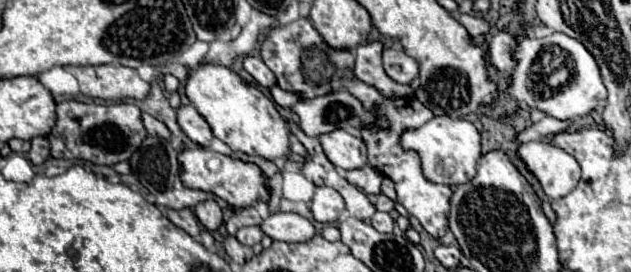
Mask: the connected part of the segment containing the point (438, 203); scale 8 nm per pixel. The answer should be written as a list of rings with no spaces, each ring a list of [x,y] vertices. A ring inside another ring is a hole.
[[[374,91],[374,101],[382,107],[382,123],[384,125],[382,125],[380,131],[362,131],[362,137],[364,137],[364,143],[368,147],[368,155],[370,155],[370,165],[376,167],[382,175],[386,175],[394,181],[398,203],[402,203],[404,209],[420,221],[420,225],[426,229],[426,233],[434,239],[442,239],[448,233],[448,211],[450,211],[452,189],[448,185],[430,183],[422,175],[418,153],[416,151],[406,151],[400,145],[400,137],[406,129],[422,127],[434,115],[416,97],[384,99],[378,91]]]

